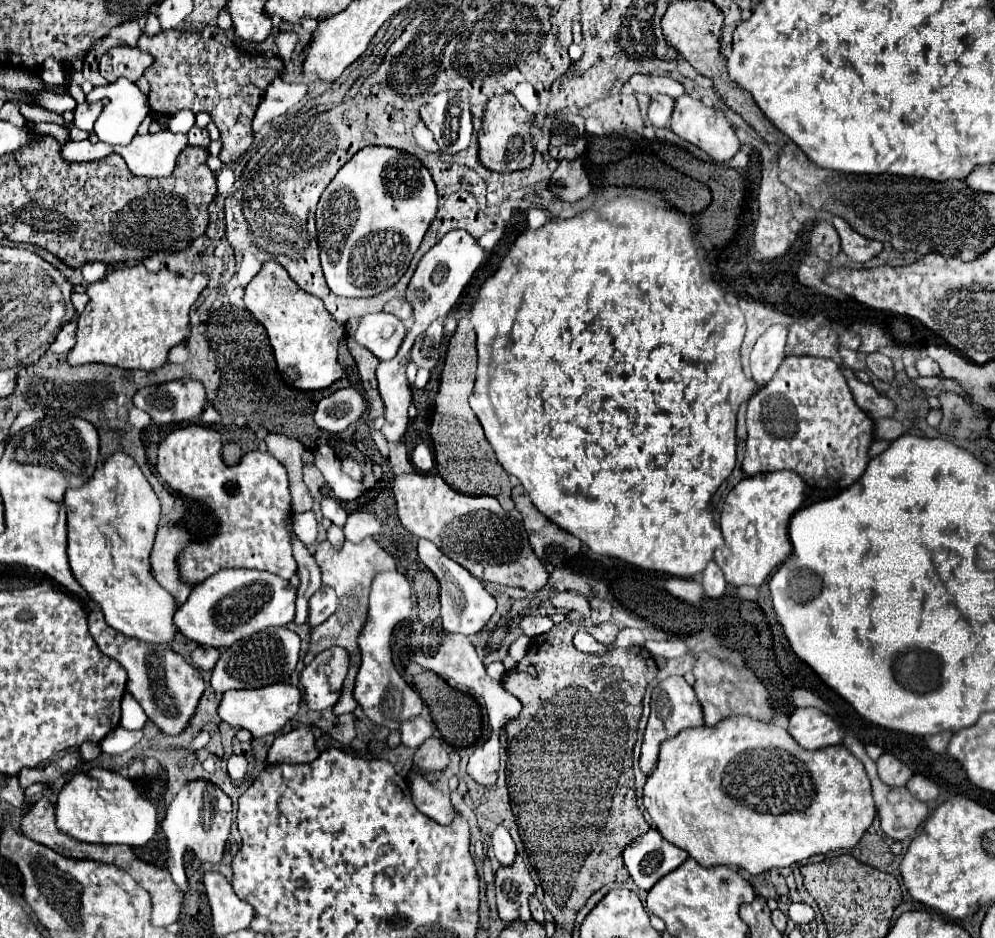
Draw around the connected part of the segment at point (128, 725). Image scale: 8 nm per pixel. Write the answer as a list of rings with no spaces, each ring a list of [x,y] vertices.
[[[125,693],[121,701],[121,727],[125,729],[143,729],[147,723],[147,715],[141,705],[133,699],[131,693]]]

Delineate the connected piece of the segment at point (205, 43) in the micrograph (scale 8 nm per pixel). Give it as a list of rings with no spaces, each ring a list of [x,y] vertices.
[[[177,29],[161,31],[153,37],[141,35],[137,47],[151,53],[155,59],[145,71],[151,85],[147,95],[151,111],[163,115],[173,115],[181,109],[189,109],[191,113],[209,113],[223,141],[219,159],[223,163],[237,161],[253,141],[251,119],[267,85],[273,81],[273,77],[281,75],[283,61],[279,57],[265,59],[261,55],[247,55],[235,47],[215,41],[213,37],[203,39],[197,31]]]

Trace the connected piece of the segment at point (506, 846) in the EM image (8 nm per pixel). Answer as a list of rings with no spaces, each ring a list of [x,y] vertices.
[[[503,825],[495,827],[495,831],[491,833],[491,843],[493,843],[493,851],[495,851],[495,857],[499,859],[499,863],[511,865],[513,857],[515,857],[515,843]]]

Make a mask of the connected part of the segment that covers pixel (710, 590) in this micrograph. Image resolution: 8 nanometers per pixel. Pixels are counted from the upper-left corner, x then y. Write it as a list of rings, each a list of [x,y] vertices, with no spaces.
[[[709,561],[709,565],[705,567],[705,571],[703,571],[703,581],[701,581],[701,583],[703,583],[705,595],[711,597],[711,599],[719,599],[719,597],[725,593],[725,589],[727,589],[725,577],[723,577],[723,573],[721,573],[721,569],[717,567],[715,561]]]

